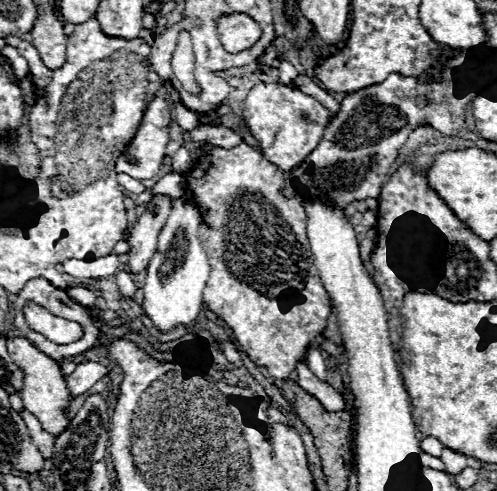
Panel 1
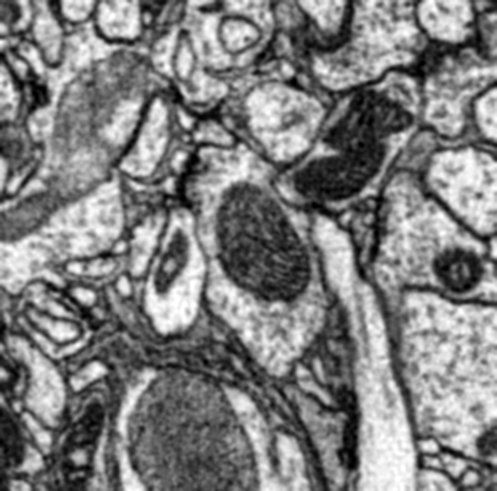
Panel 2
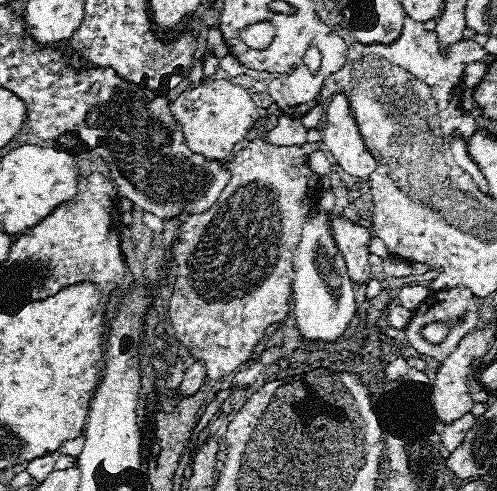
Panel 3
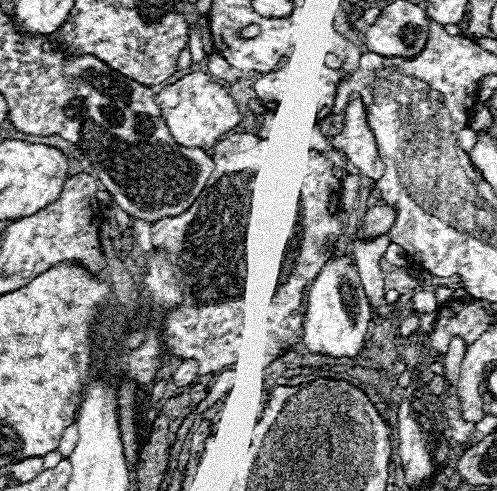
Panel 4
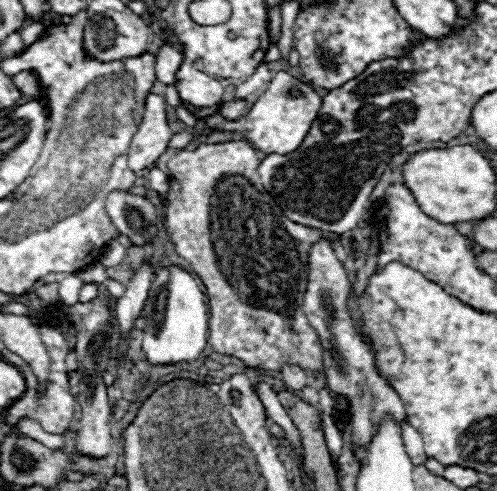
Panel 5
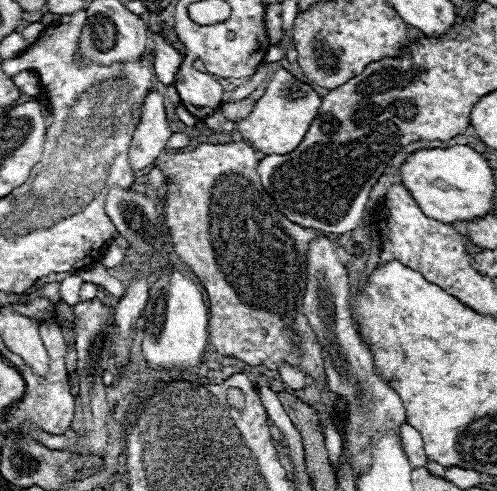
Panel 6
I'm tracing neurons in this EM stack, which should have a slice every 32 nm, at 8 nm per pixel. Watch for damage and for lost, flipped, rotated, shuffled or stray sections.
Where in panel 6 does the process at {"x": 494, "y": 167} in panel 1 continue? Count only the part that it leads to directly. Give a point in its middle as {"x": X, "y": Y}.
{"x": 451, "y": 185}

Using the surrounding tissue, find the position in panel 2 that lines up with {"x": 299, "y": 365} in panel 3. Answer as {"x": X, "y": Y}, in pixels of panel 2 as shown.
{"x": 197, "y": 365}

